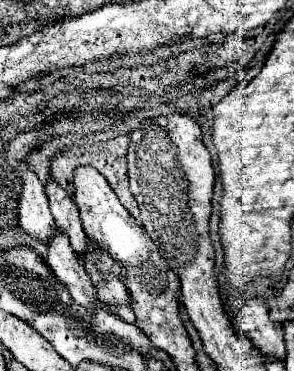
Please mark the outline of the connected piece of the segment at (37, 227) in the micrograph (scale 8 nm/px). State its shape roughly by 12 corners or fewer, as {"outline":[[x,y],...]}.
{"outline":[[17,163],[23,191],[19,225],[47,243],[55,221],[43,183]]}

